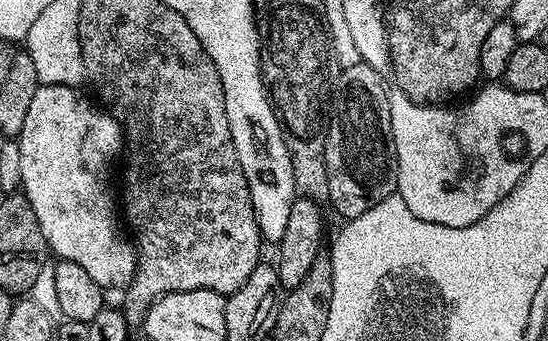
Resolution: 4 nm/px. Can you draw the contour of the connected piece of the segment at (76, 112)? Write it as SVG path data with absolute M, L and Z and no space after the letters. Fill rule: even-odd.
M44 83L33 93L25 125L21 125L21 133L17 136L21 149L21 191L29 205L33 205L33 213L37 213L37 225L41 225L48 248L54 254L56 251L59 259L77 261L101 288L123 289L135 275L137 247L134 242L127 243L126 237L119 232L117 203L111 200L111 187L103 172L111 158L124 150L123 130L102 106L91 104L81 92L79 87Z

